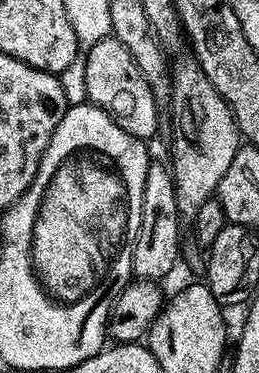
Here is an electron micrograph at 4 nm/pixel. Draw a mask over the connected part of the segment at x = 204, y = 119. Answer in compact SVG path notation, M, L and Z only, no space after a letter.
M194 55L174 58L171 65L171 161L169 168L175 178L177 211L184 218L194 219L197 207L216 196L233 155L241 148L241 134L233 111L225 99L209 83L201 63Z

